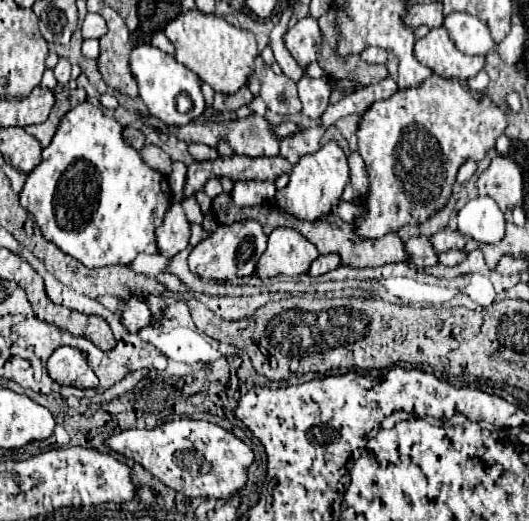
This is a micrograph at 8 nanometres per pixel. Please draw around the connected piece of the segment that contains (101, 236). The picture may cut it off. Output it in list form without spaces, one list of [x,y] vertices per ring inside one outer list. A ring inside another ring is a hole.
[[[82,102],[66,112],[48,148],[42,150],[42,162],[36,166],[20,192],[20,204],[40,226],[42,236],[56,244],[64,254],[76,258],[86,268],[102,268],[110,264],[130,264],[138,254],[156,254],[156,226],[170,204],[168,178],[148,168],[138,150],[122,138],[122,124],[106,116],[90,102]]]

